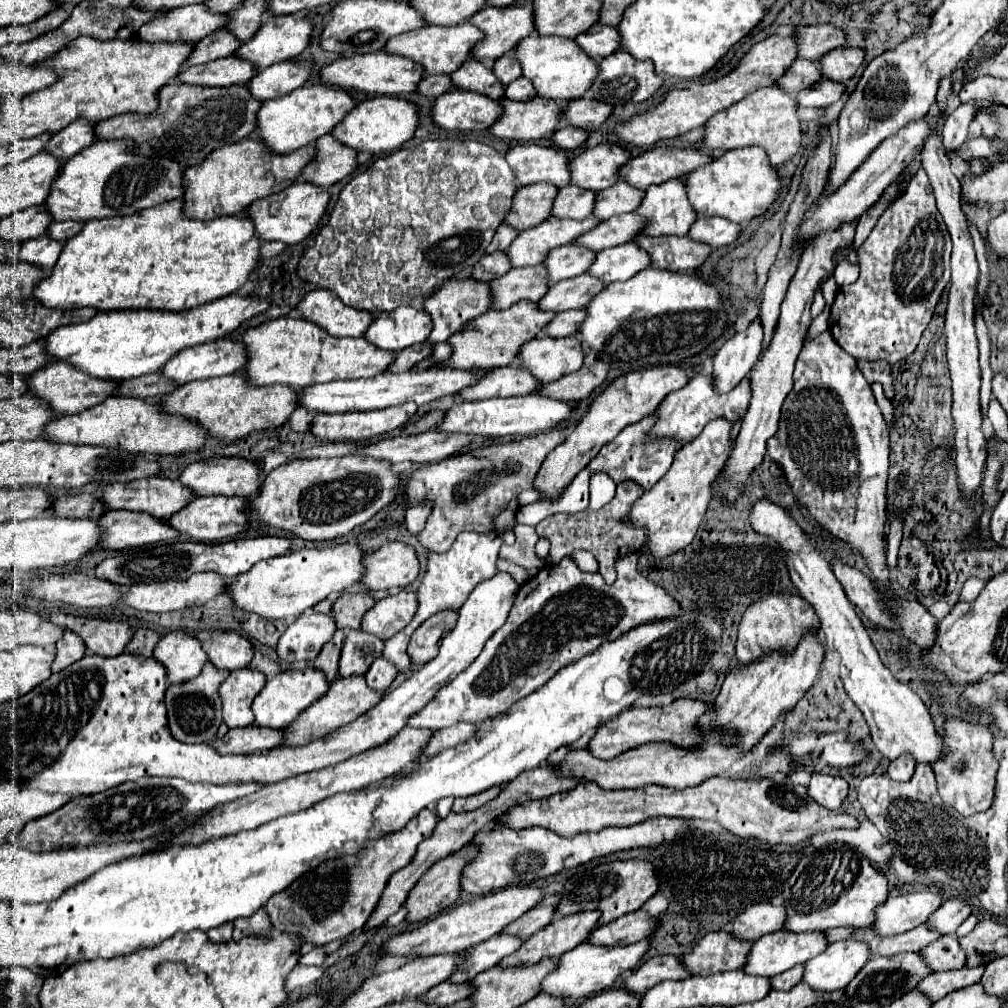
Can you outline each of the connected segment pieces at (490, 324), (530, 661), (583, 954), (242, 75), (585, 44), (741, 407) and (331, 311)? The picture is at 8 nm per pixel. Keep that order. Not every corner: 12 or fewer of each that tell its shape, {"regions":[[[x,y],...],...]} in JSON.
{"regions":[[[532,301],[490,309],[448,339],[444,365],[510,365],[556,313]],[[570,557],[408,725],[480,725],[636,625],[680,617],[660,585]],[[650,939],[582,943],[558,959],[542,993],[590,997],[648,953]],[[236,55],[186,67],[178,77],[188,85],[228,87],[256,75]],[[596,23],[576,37],[592,57],[604,59],[620,51],[620,33]],[[696,375],[656,409],[652,439],[690,443],[716,417],[736,421],[750,383],[718,395]],[[330,289],[296,307],[332,337],[362,337],[372,313],[344,305]]]}

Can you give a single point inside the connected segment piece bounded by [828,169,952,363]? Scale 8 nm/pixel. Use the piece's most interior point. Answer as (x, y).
(881, 316)

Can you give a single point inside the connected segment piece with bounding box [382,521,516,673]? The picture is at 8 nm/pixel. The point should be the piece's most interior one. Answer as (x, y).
(449, 578)

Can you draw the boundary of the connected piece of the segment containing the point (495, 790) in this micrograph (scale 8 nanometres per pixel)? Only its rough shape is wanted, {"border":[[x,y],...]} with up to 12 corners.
{"border":[[492,787],[474,797],[458,797],[452,813],[474,811],[498,797],[500,787]]}

